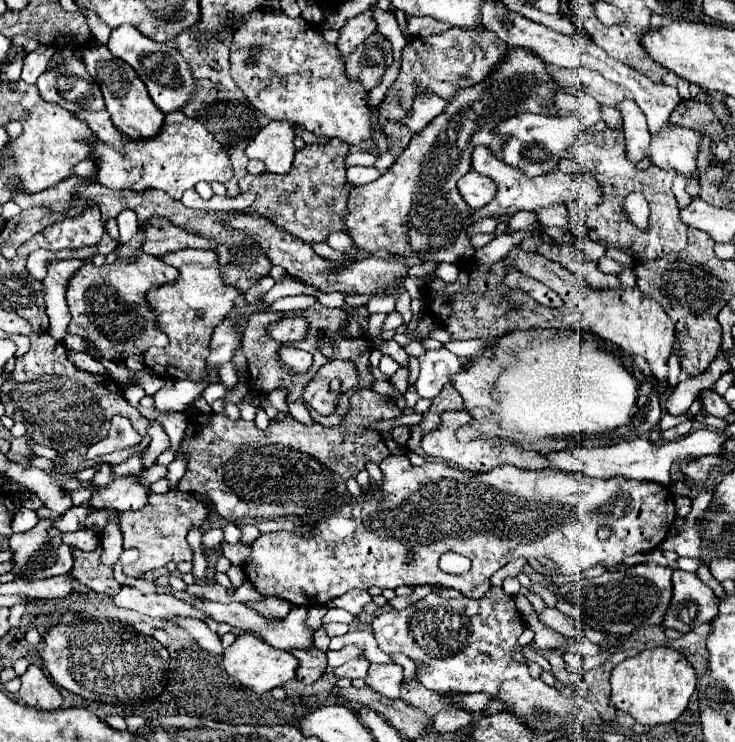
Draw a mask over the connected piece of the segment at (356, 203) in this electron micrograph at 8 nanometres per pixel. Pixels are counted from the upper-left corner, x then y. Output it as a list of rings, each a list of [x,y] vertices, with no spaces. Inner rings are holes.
[[[510,47],[502,57],[502,63],[484,79],[484,83],[476,83],[466,89],[458,89],[458,93],[448,101],[446,109],[432,119],[420,133],[416,133],[410,145],[402,151],[402,155],[394,161],[394,165],[380,175],[376,181],[366,185],[356,185],[348,195],[348,213],[344,215],[346,233],[352,239],[354,247],[364,253],[390,251],[394,255],[414,257],[414,253],[432,253],[438,255],[438,261],[460,263],[462,259],[470,259],[474,249],[466,235],[468,229],[468,205],[458,193],[458,179],[466,175],[472,167],[470,155],[474,147],[488,147],[494,155],[498,155],[504,147],[506,137],[494,133],[496,125],[524,111],[542,113],[542,115],[562,115],[562,109],[556,105],[554,95],[560,91],[556,79],[550,73],[550,67],[538,59],[538,55],[530,55],[526,47]]]

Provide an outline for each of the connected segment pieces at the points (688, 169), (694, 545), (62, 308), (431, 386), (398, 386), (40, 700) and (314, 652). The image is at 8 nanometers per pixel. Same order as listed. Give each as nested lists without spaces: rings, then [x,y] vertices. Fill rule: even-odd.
[[[664,127],[656,139],[650,143],[650,157],[656,167],[670,165],[676,173],[684,175],[688,183],[694,181],[694,171],[698,169],[696,165],[696,155],[700,151],[704,135],[694,129],[684,129],[684,127]]]
[[[696,529],[680,531],[678,535],[672,535],[672,537],[664,539],[660,547],[662,549],[676,551],[680,557],[696,557],[696,559],[700,559],[702,557],[702,551],[704,551],[702,539],[698,537],[698,531]]]
[[[66,259],[56,261],[48,267],[48,275],[44,277],[46,287],[46,313],[50,317],[50,329],[48,333],[62,343],[66,337],[66,327],[70,323],[70,309],[66,303],[66,287],[70,283],[70,275],[82,267],[82,259]]]
[[[448,349],[426,351],[418,357],[420,361],[420,377],[416,381],[416,391],[420,397],[434,399],[442,391],[446,383],[462,369],[462,363]]]
[[[400,367],[392,377],[390,377],[390,383],[394,385],[395,390],[399,394],[405,394],[409,388],[408,378],[410,375],[410,367]]]
[[[30,665],[28,671],[24,675],[20,675],[22,687],[18,691],[18,697],[34,707],[34,709],[42,709],[42,711],[54,711],[62,705],[62,693],[60,689],[48,679],[46,671],[38,665]]]
[[[294,649],[292,651],[298,661],[300,661],[300,667],[296,669],[296,679],[302,681],[302,683],[314,683],[322,677],[322,673],[326,671],[326,663],[328,663],[328,657],[326,653],[318,651],[318,649]]]

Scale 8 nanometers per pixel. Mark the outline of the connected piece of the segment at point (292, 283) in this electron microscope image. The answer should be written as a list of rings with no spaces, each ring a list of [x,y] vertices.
[[[286,277],[286,279],[282,279],[280,283],[276,283],[266,295],[264,295],[264,303],[274,303],[276,299],[280,299],[280,297],[286,297],[286,295],[312,295],[312,293],[316,293],[310,285],[304,285],[304,283],[300,283],[298,279],[294,279],[294,277]]]

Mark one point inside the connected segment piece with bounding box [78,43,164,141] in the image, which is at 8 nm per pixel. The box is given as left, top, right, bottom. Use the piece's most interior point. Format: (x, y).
(133, 112)

